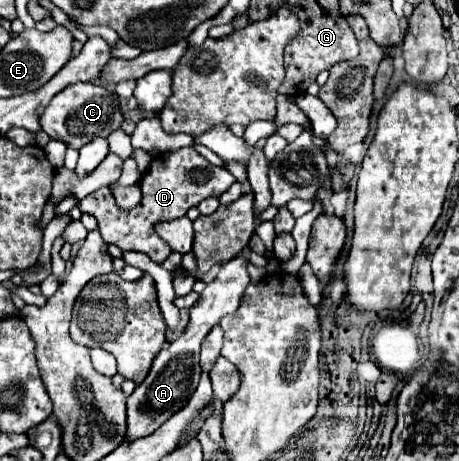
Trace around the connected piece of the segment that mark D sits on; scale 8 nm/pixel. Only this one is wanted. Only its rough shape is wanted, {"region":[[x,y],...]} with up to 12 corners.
{"region":[[196,149],[158,153],[142,201],[120,209],[108,187],[76,201],[104,243],[160,265],[156,225],[220,197],[236,179]]}

